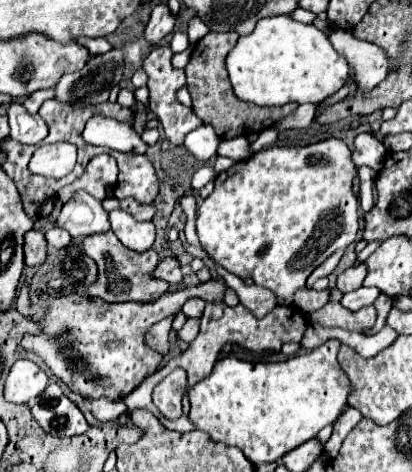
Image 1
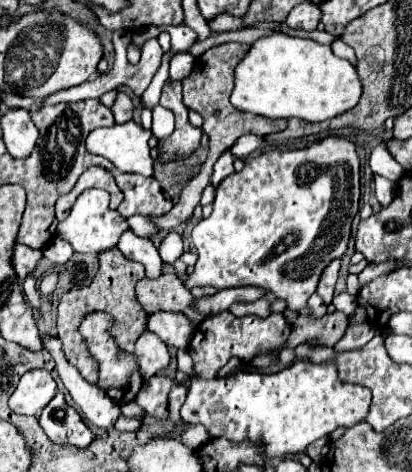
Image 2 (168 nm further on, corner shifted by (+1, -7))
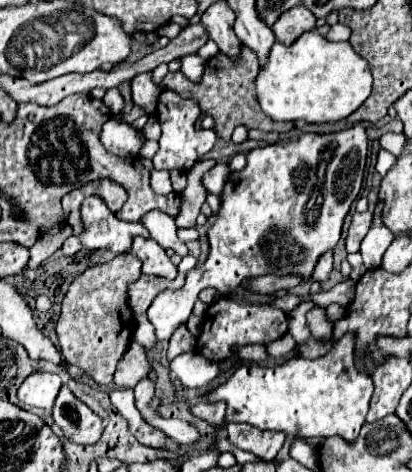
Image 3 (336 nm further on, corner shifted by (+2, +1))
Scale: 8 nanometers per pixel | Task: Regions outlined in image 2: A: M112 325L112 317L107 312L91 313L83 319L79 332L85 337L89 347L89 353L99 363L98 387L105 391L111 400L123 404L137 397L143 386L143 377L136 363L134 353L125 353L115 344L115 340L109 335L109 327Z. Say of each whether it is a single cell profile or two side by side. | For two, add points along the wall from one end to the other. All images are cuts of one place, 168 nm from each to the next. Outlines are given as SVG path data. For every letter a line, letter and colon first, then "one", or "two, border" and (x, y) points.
A: one

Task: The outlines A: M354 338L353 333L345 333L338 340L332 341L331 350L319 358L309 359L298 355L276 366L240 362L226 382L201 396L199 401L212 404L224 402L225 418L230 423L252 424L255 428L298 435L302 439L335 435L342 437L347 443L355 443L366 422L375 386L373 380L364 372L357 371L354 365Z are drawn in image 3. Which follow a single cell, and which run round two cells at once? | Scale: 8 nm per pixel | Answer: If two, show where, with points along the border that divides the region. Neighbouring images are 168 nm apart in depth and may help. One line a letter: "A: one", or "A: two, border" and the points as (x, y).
A: one

